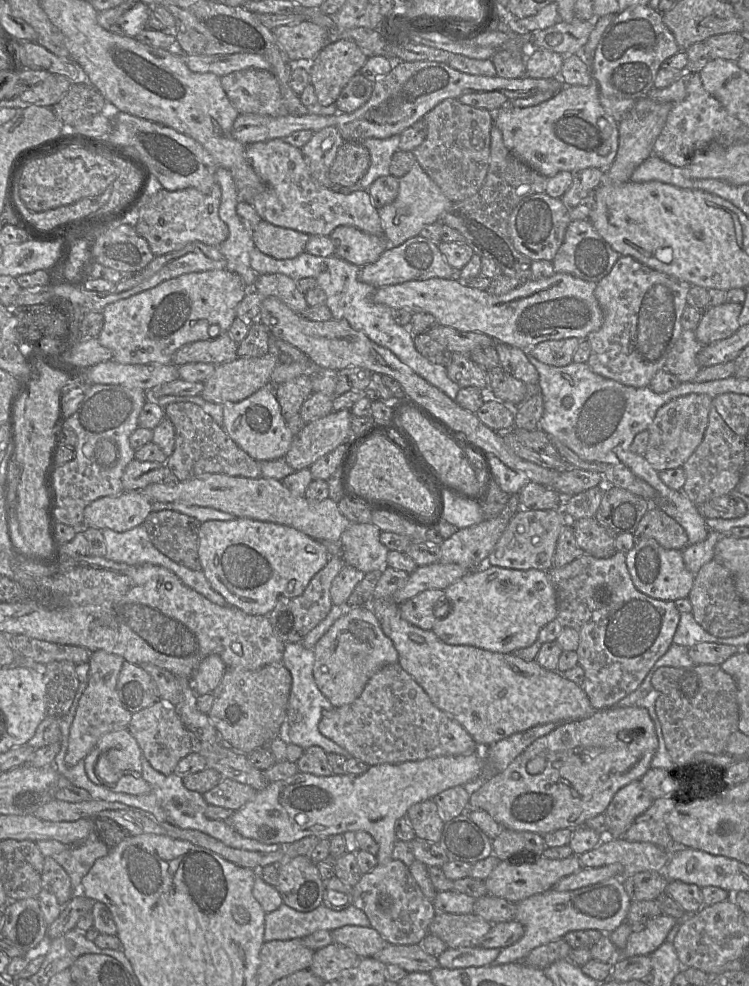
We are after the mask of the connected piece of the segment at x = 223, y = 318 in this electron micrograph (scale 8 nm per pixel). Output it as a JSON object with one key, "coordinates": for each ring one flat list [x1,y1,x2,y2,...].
{"coordinates":[[227,269,183,274,107,305,97,339,112,351,112,360,117,363,170,364,174,353,185,344,228,334,236,308,247,292,242,278]]}

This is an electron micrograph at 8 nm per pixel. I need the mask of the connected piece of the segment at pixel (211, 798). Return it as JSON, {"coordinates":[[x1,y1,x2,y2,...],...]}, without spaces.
{"coordinates":[[223,778,218,785,203,794,207,804,236,811,252,800,257,791,230,778]]}

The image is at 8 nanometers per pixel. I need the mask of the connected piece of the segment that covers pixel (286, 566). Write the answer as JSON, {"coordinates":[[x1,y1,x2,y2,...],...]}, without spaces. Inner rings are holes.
{"coordinates":[[250,518,201,523,198,554,210,585,230,606,262,616,281,599,300,596,329,559,321,541,287,525]]}

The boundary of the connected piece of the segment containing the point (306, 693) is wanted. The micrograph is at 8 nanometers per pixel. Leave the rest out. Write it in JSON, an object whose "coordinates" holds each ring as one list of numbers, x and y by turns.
{"coordinates":[[301,642,285,643,282,664,292,675,292,687,286,709,286,719,280,727,279,736,288,744,298,745,304,750,311,746,319,746,326,753,336,753,343,755,345,758,349,758,351,755,346,749,323,736,318,729,323,711,331,710,334,706,320,691,314,680,314,660,315,655,313,649,305,648]]}

